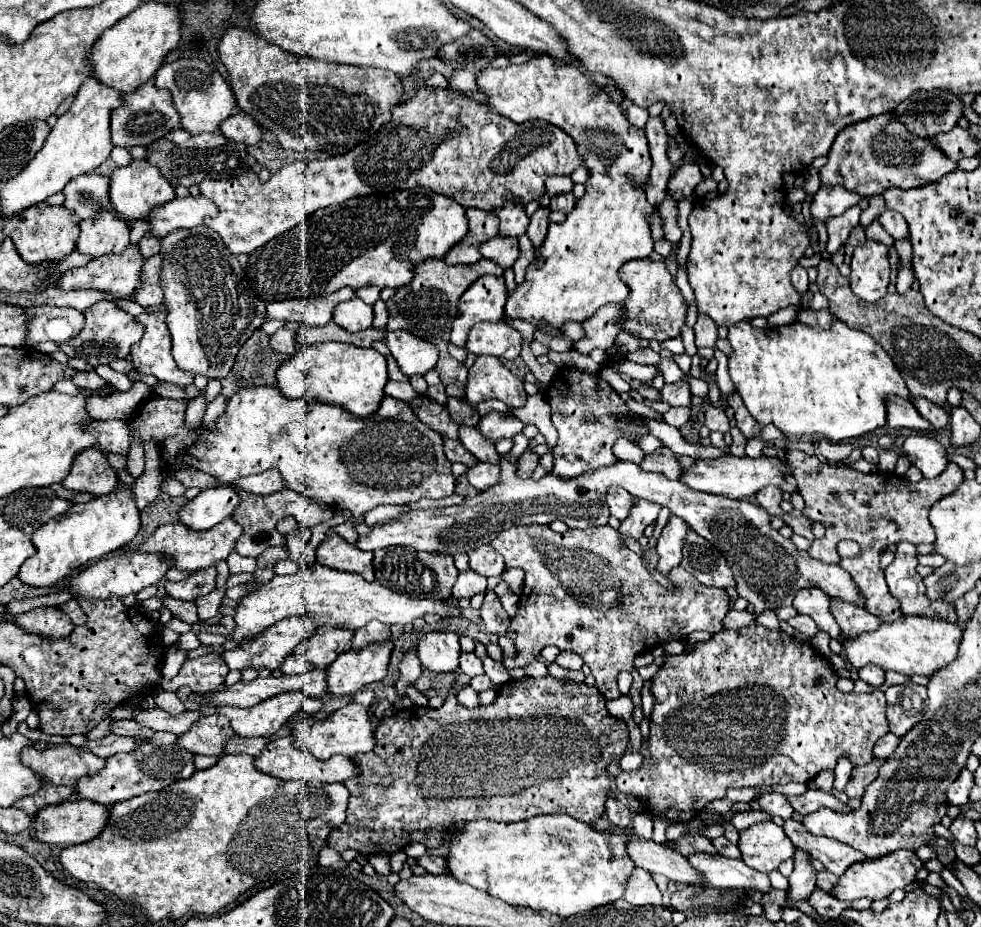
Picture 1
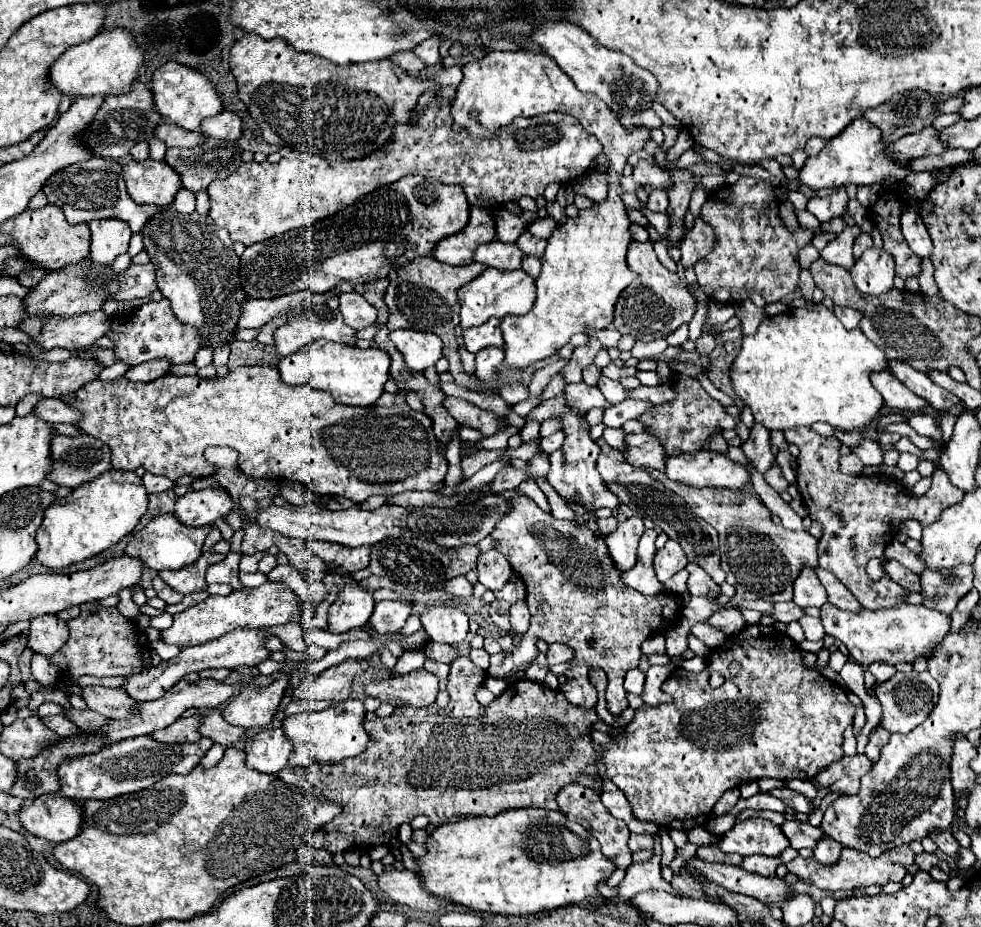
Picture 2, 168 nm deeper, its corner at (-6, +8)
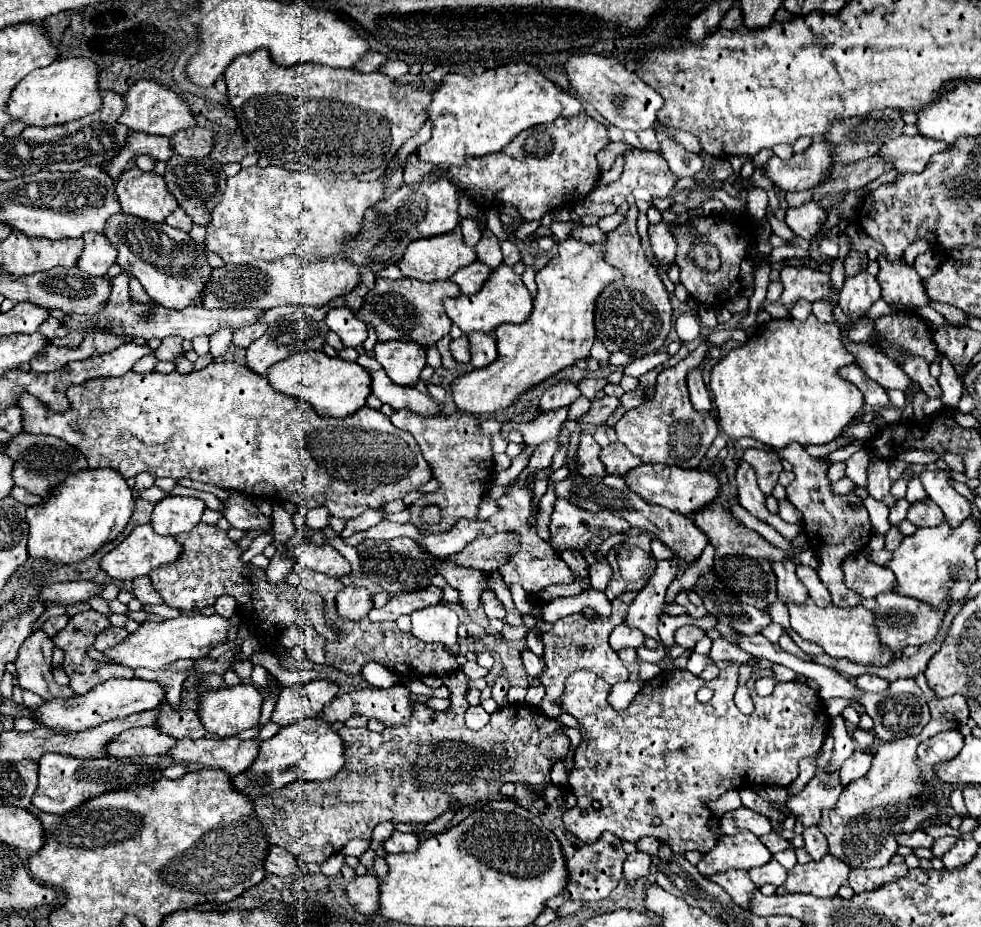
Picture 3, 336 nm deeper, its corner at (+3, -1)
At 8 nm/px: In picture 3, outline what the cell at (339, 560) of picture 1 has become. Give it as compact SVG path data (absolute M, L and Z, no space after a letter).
M300 544L294 548L294 558L302 562L306 568L322 572L332 578L340 578L350 574L348 560L332 546L318 544Z

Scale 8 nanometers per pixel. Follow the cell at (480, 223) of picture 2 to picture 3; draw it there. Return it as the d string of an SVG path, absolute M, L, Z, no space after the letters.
M460 228L444 234L444 236L434 236L432 240L416 240L416 244L408 244L402 260L396 264L404 276L416 278L420 282L434 282L434 280L448 280L454 272L460 268L466 268L476 260L474 248L468 248L462 240Z

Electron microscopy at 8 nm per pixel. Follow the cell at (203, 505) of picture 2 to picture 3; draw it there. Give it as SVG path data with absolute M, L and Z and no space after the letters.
M166 496L154 504L150 524L156 534L176 536L192 530L204 512L204 502L188 496Z

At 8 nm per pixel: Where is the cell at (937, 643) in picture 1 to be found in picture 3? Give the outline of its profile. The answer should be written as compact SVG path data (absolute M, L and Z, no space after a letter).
M812 598L806 600L806 604L786 604L790 614L790 628L804 640L816 642L824 648L826 654L832 658L848 658L858 664L874 664L874 666L886 666L892 660L892 654L888 650L882 650L876 628L874 628L874 614L862 606L856 608L840 608L836 604L830 606L816 606Z

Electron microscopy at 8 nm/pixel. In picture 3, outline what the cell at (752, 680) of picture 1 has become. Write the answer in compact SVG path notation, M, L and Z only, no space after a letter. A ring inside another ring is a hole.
M732 662L728 668L720 670L718 678L710 682L702 682L702 678L690 674L688 670L660 672L656 680L648 680L640 688L630 706L624 710L614 710L608 704L610 686L592 670L582 668L568 676L560 708L578 720L582 734L582 742L574 750L574 766L568 774L572 792L578 798L578 804L562 816L568 832L586 844L596 842L604 830L610 830L620 840L628 842L636 842L642 836L652 836L662 844L668 844L676 854L686 854L688 850L706 854L712 846L716 846L722 834L722 830L712 832L708 826L712 818L708 818L708 808L704 806L706 800L718 800L720 794L728 790L752 788L752 784L790 786L798 776L798 760L816 754L824 742L828 728L826 708L808 684L794 680L786 684L778 682L770 696L760 698L754 692L754 682L762 676L772 676L774 672L770 668L758 668L746 682L754 700L754 712L746 716L734 704L738 668L740 664ZM702 684L714 690L714 698L708 704L700 704L696 700L696 692L702 688ZM654 710L658 712L652 714ZM594 800L600 802L600 810L592 806ZM654 818L660 818L662 824L652 826Z

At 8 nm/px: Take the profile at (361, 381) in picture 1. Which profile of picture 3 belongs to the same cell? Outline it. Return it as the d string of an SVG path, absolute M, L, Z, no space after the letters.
M322 350L292 354L286 360L268 368L266 378L276 392L298 398L302 404L312 406L322 418L346 418L360 410L370 394L370 374L360 364L330 358Z

